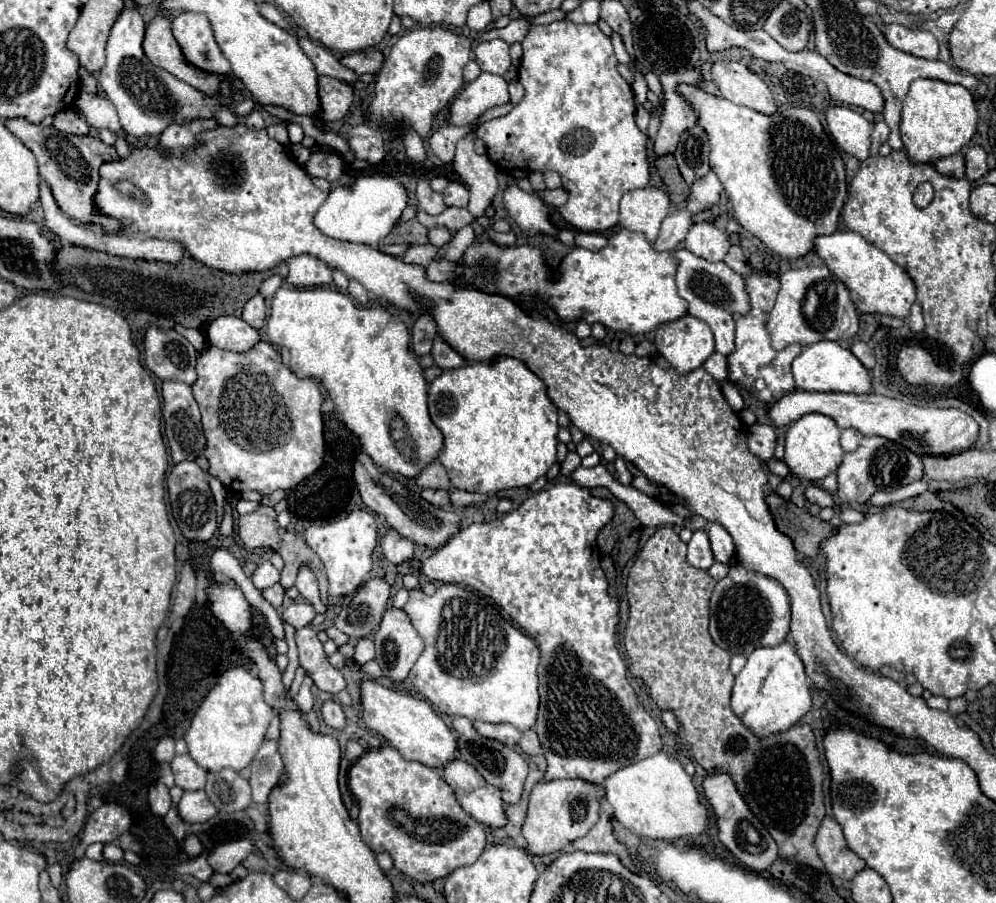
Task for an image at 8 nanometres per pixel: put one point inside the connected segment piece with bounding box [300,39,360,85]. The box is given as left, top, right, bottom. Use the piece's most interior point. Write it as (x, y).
(326, 64)

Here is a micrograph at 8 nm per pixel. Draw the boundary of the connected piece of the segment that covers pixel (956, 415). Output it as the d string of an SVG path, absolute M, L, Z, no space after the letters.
M794 389L780 399L766 405L768 417L774 427L784 427L808 413L822 413L836 421L840 429L852 427L862 435L880 435L884 439L902 443L916 455L948 455L954 451L970 449L978 437L978 423L960 409L936 409L918 407L900 399L890 399L876 393L852 395L852 393L808 393Z

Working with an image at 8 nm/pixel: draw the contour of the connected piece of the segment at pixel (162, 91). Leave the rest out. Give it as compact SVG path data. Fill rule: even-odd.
M128 7L122 9L116 23L112 25L108 45L106 45L106 65L102 67L98 79L100 87L116 107L124 131L132 137L160 135L170 123L186 123L196 117L216 117L220 125L236 127L238 117L228 107L224 107L216 97L210 97L178 81L174 75L154 67L146 59L142 51L144 27L146 25L136 9L128 9Z

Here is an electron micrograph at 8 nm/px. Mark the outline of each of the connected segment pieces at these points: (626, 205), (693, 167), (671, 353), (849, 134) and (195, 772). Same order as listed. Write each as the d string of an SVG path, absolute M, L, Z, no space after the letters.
M634 189L624 193L620 201L620 227L642 233L652 243L668 213L670 199L662 189Z
M700 125L692 127L688 133L682 135L682 143L678 145L674 157L688 185L692 185L696 179L702 179L706 173L710 173L708 153L710 153L708 135L704 135L704 129Z
M694 315L666 321L656 329L654 343L678 373L700 367L714 351L714 335L710 327Z
M832 107L826 111L826 121L836 143L852 157L868 159L872 123L848 107Z
M176 755L172 761L172 771L176 785L184 791L198 791L206 785L206 771L190 755Z

